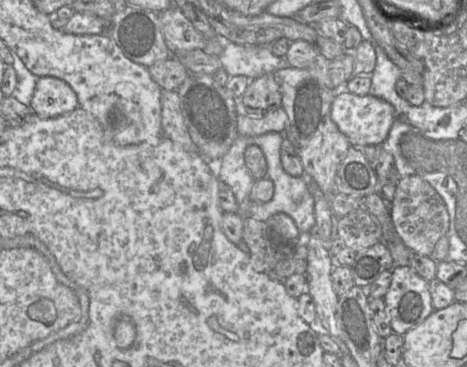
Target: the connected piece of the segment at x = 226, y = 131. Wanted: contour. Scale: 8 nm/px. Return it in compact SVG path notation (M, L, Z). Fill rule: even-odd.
M189 74L176 90L189 134L198 153L208 161L219 161L237 138L237 101L232 92L220 86L213 75Z

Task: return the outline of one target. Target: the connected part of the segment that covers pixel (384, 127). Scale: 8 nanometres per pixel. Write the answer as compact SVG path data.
M340 90L332 102L330 114L349 143L356 148L363 148L367 145L380 146L386 141L394 122L395 109L389 102L376 96L359 96L347 90Z

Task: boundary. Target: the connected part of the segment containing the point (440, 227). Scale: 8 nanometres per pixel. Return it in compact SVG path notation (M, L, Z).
M418 175L402 177L396 184L390 214L396 233L411 251L431 258L438 240L449 229L449 214L446 205L437 191Z

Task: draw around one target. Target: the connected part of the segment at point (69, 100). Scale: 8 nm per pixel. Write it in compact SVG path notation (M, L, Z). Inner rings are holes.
M51 76L38 79L30 103L34 115L51 119L71 113L78 106L75 92L65 81Z

